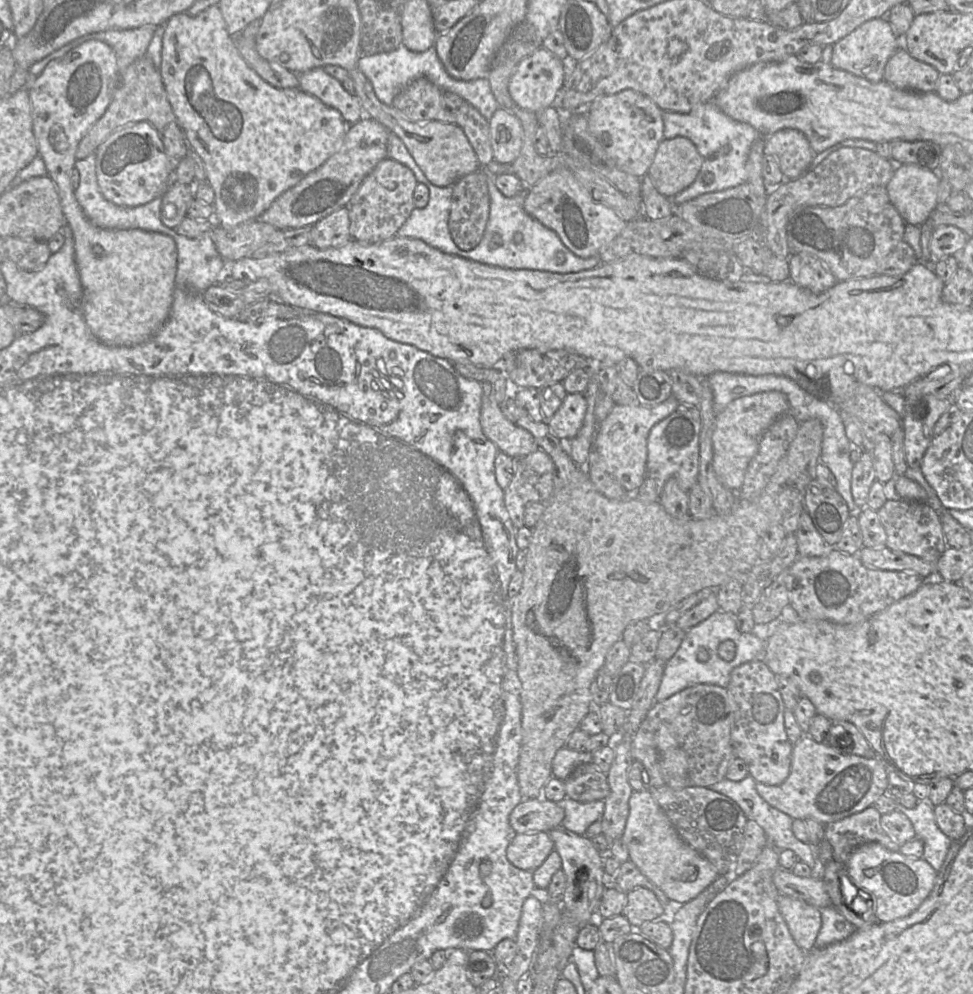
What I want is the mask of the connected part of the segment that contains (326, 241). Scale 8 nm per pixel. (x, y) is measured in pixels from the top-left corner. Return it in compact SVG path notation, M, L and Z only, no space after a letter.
M346 207L337 209L311 227L311 245L318 249L344 246L352 239Z

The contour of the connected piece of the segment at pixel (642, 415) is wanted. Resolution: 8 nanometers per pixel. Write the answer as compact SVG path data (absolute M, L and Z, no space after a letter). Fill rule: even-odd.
M671 395L667 400L653 407L644 405L615 405L606 420L600 424L595 436L595 447L605 465L628 494L635 493L642 485L648 459L648 437L650 431L663 419L672 414L680 405Z

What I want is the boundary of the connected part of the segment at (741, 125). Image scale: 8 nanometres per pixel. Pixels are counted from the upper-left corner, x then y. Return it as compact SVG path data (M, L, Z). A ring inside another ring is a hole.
M714 102L700 104L689 113L663 111L662 117L664 138L686 137L693 142L702 157L702 166L696 179L686 189L671 198L673 206L705 193L718 192L748 182L746 162L752 143L761 136L753 126L727 116ZM708 172L714 177L710 184L705 184L703 176Z

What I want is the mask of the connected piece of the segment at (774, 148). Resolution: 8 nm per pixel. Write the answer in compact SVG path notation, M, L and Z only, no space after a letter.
M784 128L765 137L764 154L776 157L787 180L799 178L810 168L815 153L803 132Z

